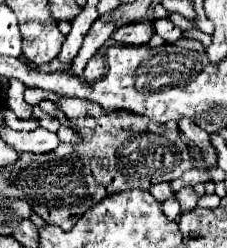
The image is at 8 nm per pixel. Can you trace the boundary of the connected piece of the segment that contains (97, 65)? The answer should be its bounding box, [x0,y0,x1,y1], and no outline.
[84,55,106,83]

